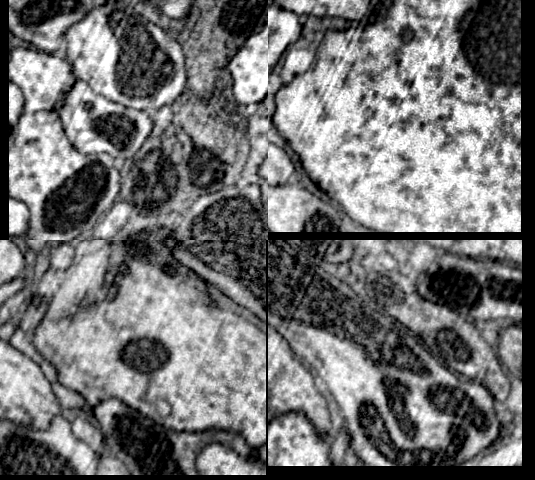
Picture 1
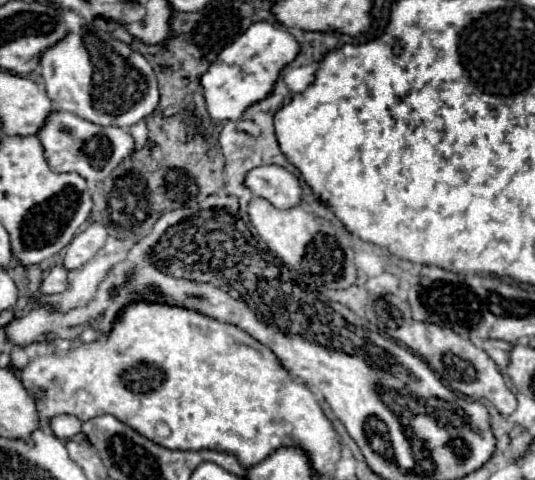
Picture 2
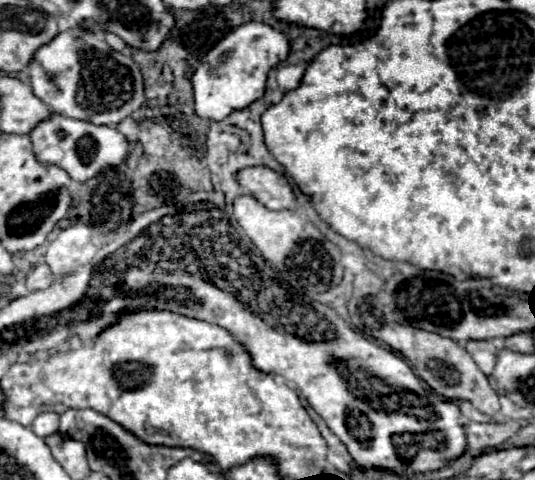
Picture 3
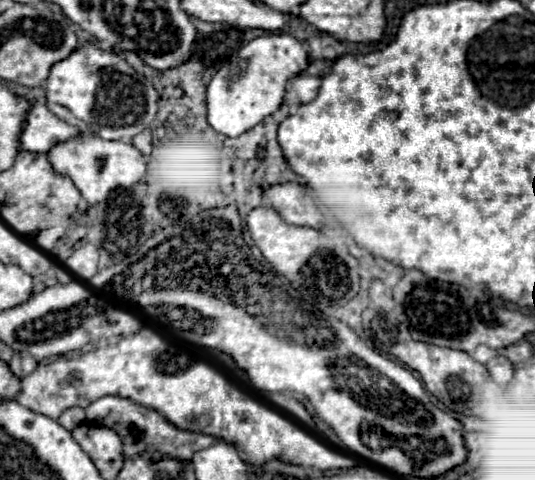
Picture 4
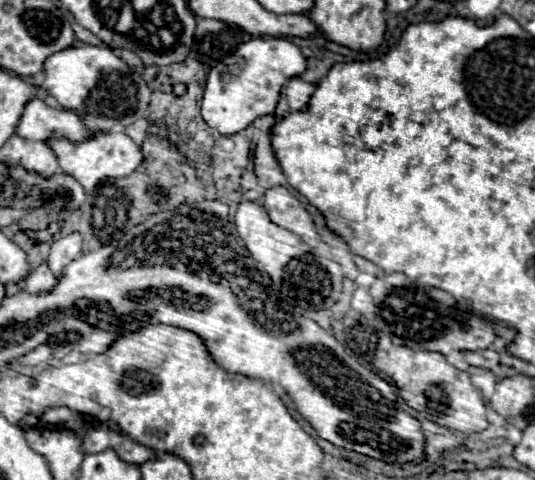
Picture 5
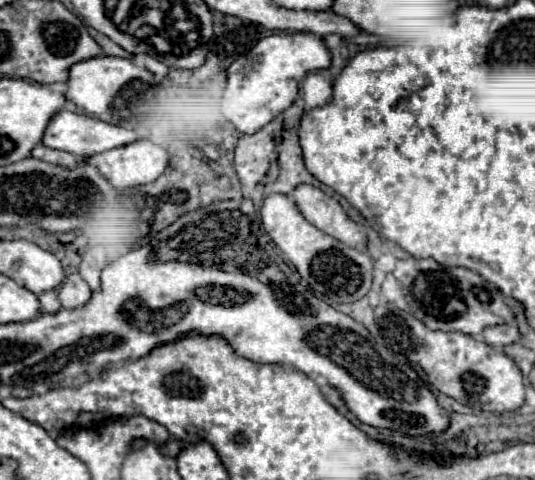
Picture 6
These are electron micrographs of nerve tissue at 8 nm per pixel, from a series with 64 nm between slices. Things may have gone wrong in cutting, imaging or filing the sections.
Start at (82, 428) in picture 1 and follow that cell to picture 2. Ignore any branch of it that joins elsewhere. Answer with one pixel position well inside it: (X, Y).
(89, 459)

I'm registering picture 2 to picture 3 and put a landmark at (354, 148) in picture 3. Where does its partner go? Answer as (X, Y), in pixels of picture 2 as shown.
(371, 149)

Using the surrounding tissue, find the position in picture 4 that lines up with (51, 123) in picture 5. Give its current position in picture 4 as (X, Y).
(63, 138)

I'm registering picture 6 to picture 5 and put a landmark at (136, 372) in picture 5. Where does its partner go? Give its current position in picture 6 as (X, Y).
(169, 372)

